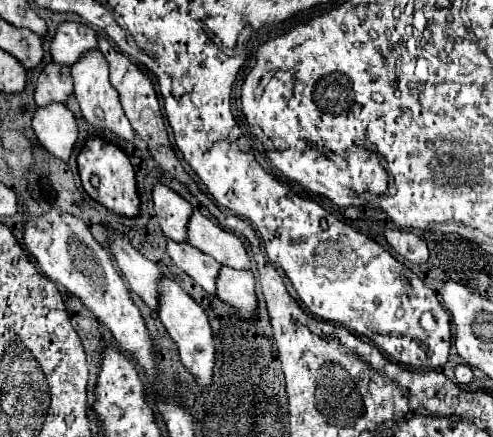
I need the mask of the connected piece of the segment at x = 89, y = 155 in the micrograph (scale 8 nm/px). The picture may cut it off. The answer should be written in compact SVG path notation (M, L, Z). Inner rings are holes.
M91 135L87 139L87 143L83 145L81 153L77 155L77 165L79 165L79 175L83 181L83 187L95 201L99 201L105 207L109 207L111 211L127 215L127 217L135 217L139 213L139 195L137 195L137 187L135 187L135 171L133 171L133 165L129 161L127 153L119 145L103 139L103 137ZM93 175L97 177L97 185L91 185Z

